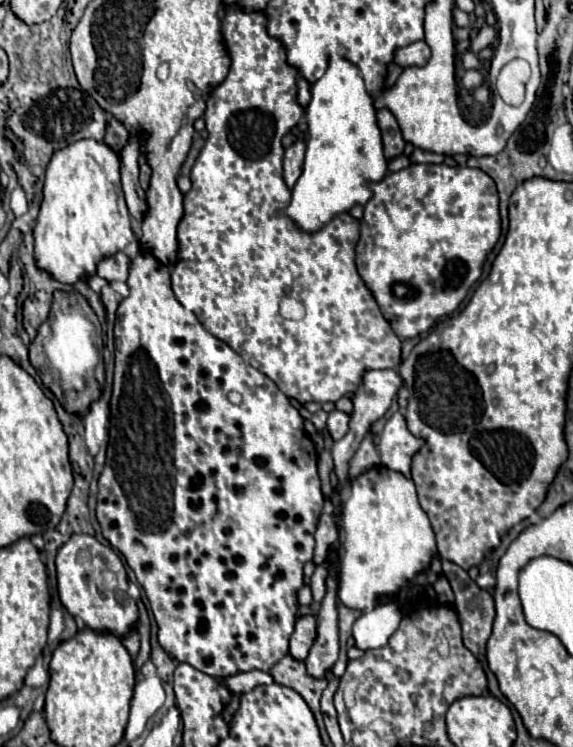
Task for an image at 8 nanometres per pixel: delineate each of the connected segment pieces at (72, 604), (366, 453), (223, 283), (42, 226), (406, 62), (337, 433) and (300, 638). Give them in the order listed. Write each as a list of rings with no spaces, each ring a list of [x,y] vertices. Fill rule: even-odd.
[[[74,534],[56,556],[58,592],[66,610],[84,620],[84,624],[98,632],[114,632],[124,636],[138,622],[136,602],[128,594],[128,576],[118,554],[102,546],[94,536]]]
[[[368,432],[368,436],[362,440],[358,452],[352,456],[350,460],[350,480],[348,484],[354,482],[354,476],[360,476],[362,472],[366,472],[366,468],[374,468],[378,466],[380,460],[378,460],[378,452],[374,448],[374,442],[372,442],[372,434]]]
[[[236,2],[232,6],[224,8],[224,18],[222,18],[222,34],[228,46],[228,54],[230,54],[230,72],[224,78],[224,82],[212,90],[210,98],[208,98],[208,108],[204,112],[204,120],[206,120],[206,130],[208,130],[208,138],[194,162],[194,168],[190,172],[190,180],[192,180],[192,188],[188,194],[184,194],[184,218],[178,226],[178,240],[180,240],[180,262],[176,266],[172,266],[170,274],[172,274],[172,290],[178,298],[178,302],[196,314],[198,322],[216,338],[224,340],[232,350],[236,350],[250,366],[254,366],[256,370],[260,370],[262,374],[266,374],[272,382],[276,382],[276,386],[292,400],[298,400],[300,404],[304,402],[336,402],[338,398],[342,398],[346,392],[354,392],[360,384],[360,374],[364,370],[370,368],[398,368],[402,358],[402,340],[394,334],[394,330],[390,328],[390,324],[386,322],[386,318],[382,316],[378,302],[374,300],[374,294],[370,292],[370,288],[366,288],[366,282],[362,280],[362,276],[358,276],[358,268],[356,268],[356,244],[358,244],[358,236],[360,236],[360,222],[356,218],[352,218],[348,212],[336,214],[328,224],[324,224],[320,230],[316,232],[304,232],[300,230],[292,218],[284,216],[282,210],[290,204],[290,190],[284,184],[284,176],[282,176],[282,156],[284,156],[284,148],[282,148],[282,136],[302,118],[304,108],[296,102],[298,96],[298,78],[300,72],[298,68],[290,66],[286,60],[286,48],[284,44],[270,36],[266,32],[266,12],[258,10],[252,14],[246,14],[246,10]],[[284,296],[294,296],[296,300],[300,300],[306,306],[306,316],[302,320],[288,320],[280,314],[280,300]]]
[[[78,140],[54,152],[46,168],[44,200],[40,206],[40,214],[36,218],[34,240],[34,254],[38,266],[50,272],[52,278],[66,284],[74,284],[76,280],[94,274],[96,264],[104,256],[112,256],[136,240],[132,232],[132,216],[126,208],[120,184],[120,154],[112,146],[98,140]]]
[[[418,40],[404,48],[394,50],[394,62],[402,68],[406,66],[424,66],[430,60],[430,46],[426,40]]]
[[[334,410],[328,414],[328,430],[330,430],[332,440],[340,440],[342,436],[346,436],[348,422],[350,422],[350,416],[346,412]]]
[[[302,616],[296,622],[294,632],[290,636],[290,656],[294,660],[306,660],[306,656],[314,644],[314,636],[316,636],[316,618]]]

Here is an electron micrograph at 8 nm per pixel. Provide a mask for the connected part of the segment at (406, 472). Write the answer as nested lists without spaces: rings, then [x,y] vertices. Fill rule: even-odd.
[[[400,412],[392,414],[392,418],[386,422],[386,426],[380,434],[380,444],[378,444],[382,466],[410,478],[412,456],[424,446],[424,442],[426,440],[416,438],[408,430],[406,418]]]

